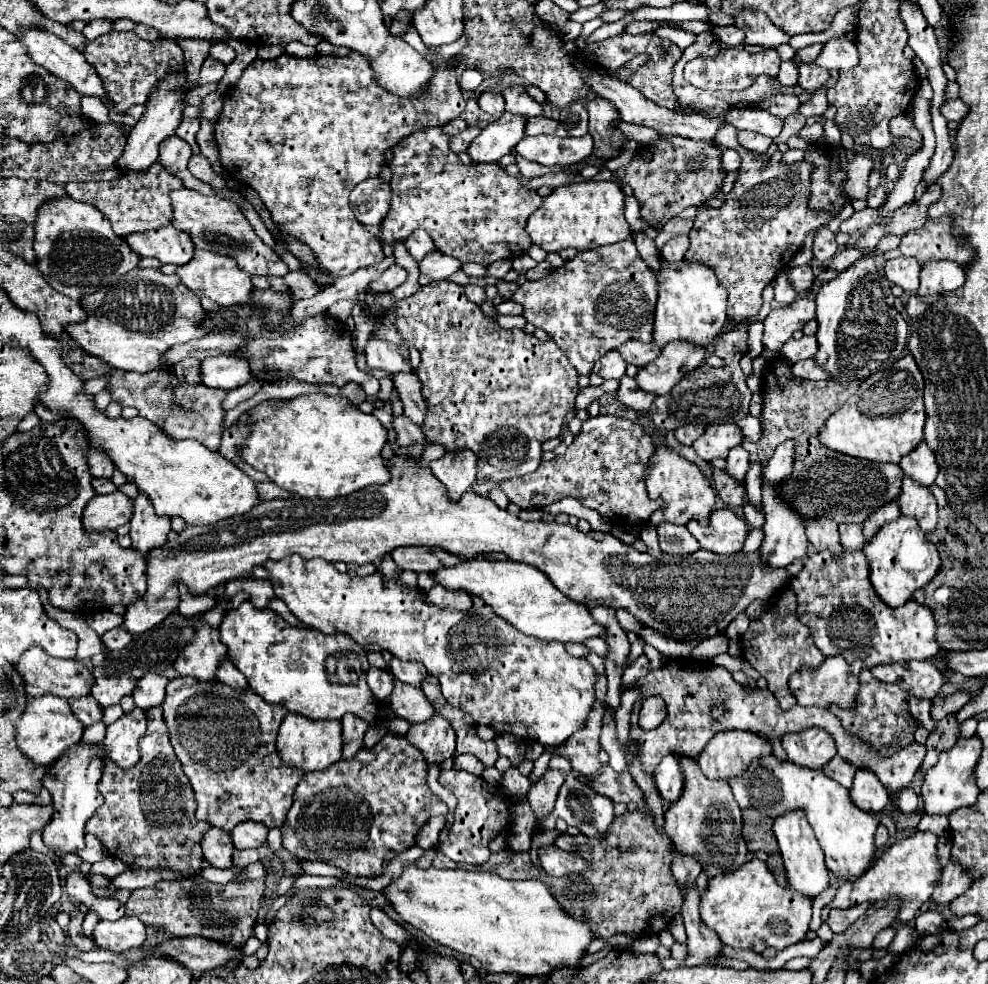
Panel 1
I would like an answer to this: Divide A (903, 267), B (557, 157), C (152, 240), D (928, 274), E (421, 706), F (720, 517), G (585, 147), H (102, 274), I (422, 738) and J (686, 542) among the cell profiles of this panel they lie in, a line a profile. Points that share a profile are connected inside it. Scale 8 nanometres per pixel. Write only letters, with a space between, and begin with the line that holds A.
A
B G
C
D
E
F
H
I
J

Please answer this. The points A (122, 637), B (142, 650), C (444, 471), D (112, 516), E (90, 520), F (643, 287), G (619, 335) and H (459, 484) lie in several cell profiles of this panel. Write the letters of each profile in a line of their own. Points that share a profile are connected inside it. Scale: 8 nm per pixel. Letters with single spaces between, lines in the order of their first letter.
A
B
C H
D E
F G

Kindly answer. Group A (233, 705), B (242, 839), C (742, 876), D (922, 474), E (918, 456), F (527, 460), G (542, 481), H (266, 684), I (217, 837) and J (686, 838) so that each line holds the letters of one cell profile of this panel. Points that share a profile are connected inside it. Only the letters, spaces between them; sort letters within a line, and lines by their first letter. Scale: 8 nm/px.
A
B
C
D E
F
G
H
I
J

